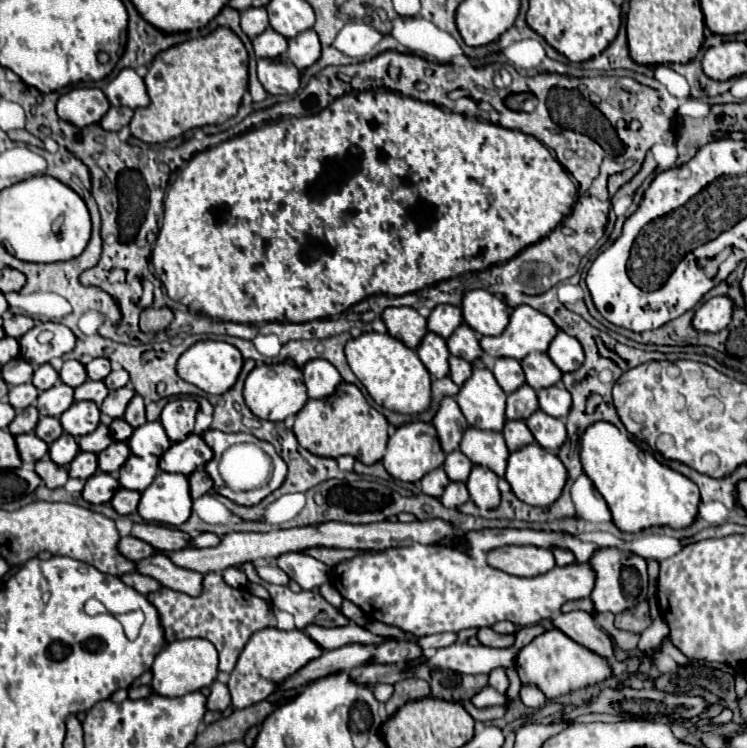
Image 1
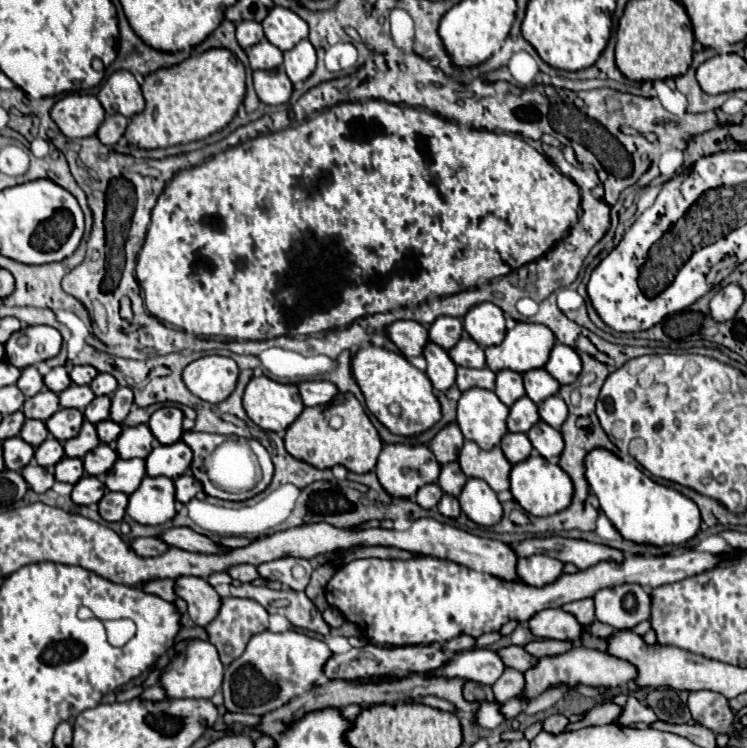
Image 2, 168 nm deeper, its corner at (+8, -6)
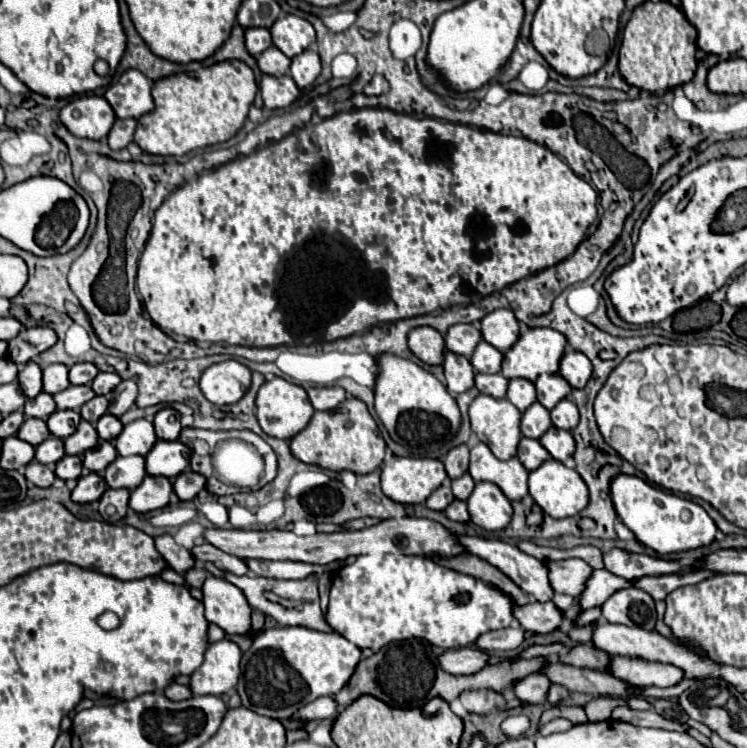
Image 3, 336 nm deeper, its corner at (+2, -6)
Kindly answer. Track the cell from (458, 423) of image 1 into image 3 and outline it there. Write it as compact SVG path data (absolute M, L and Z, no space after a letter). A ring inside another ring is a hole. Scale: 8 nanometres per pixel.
M458 444L452 450L448 450L448 454L444 456L444 466L450 478L458 478L468 470L468 446L466 444Z

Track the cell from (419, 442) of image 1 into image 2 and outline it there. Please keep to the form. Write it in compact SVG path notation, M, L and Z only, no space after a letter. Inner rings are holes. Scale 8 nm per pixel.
M386 444L380 452L376 464L376 476L382 488L394 498L410 498L424 484L436 482L440 474L440 464L428 446L406 446L406 444Z

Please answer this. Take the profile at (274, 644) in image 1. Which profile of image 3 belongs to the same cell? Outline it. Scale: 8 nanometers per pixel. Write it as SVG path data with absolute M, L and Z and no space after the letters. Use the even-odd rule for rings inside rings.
M300 626L268 628L242 654L242 674L236 692L244 708L260 716L284 720L310 700L334 696L352 676L358 660L360 648L340 634L324 634Z

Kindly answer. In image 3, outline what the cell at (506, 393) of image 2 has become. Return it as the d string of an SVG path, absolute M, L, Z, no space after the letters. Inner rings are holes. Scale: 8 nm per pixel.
M512 378L508 382L508 394L506 398L520 410L524 412L528 406L532 406L536 402L536 388L530 380L524 378Z

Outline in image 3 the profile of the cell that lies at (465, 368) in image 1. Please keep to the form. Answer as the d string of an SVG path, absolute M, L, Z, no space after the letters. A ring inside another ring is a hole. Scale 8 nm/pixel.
M476 372L476 384L474 384L482 394L494 396L494 398L504 398L508 380L498 372L498 374L482 374Z

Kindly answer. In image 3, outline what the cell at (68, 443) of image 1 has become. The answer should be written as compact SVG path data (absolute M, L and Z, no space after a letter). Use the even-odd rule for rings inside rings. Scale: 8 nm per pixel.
M50 436L40 446L36 446L36 456L34 458L40 464L56 464L64 454L66 454L64 452L64 442L56 436Z

